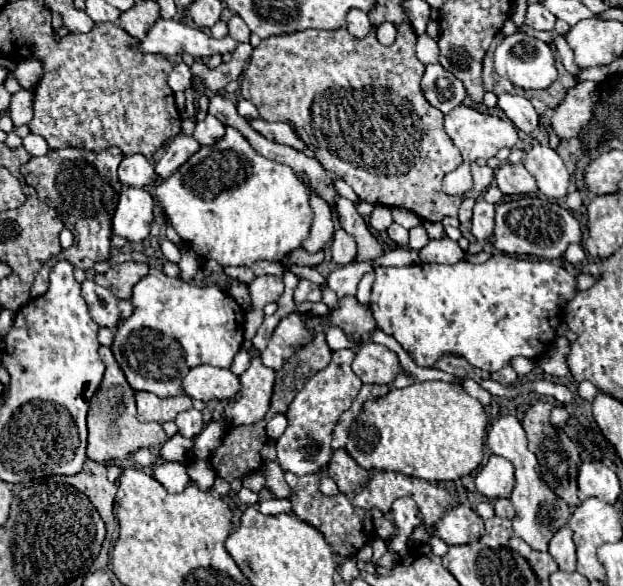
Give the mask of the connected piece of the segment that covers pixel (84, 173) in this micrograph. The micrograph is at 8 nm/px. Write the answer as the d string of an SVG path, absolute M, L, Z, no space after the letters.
M113 146L99 154L91 154L83 148L59 148L51 150L47 156L31 158L27 164L21 166L21 174L29 186L37 190L41 202L49 204L61 214L65 228L69 228L75 236L71 248L61 250L55 258L47 260L35 276L31 286L31 296L37 298L45 294L49 288L49 270L55 262L67 260L75 268L87 270L93 268L97 262L103 262L111 256L111 220L119 202L121 182L117 180L117 166L123 160L123 152Z

